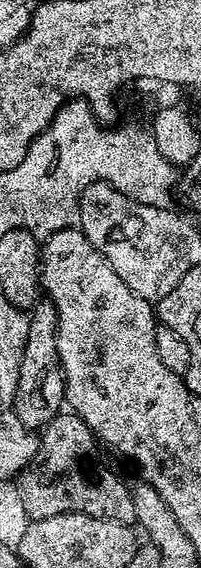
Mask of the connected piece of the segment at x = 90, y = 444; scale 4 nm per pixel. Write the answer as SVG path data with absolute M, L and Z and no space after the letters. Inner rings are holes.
M63 410L47 422L40 432L34 461L16 477L18 500L31 521L75 512L121 524L135 523L131 485L102 465L98 448L100 444L94 431L74 411Z

